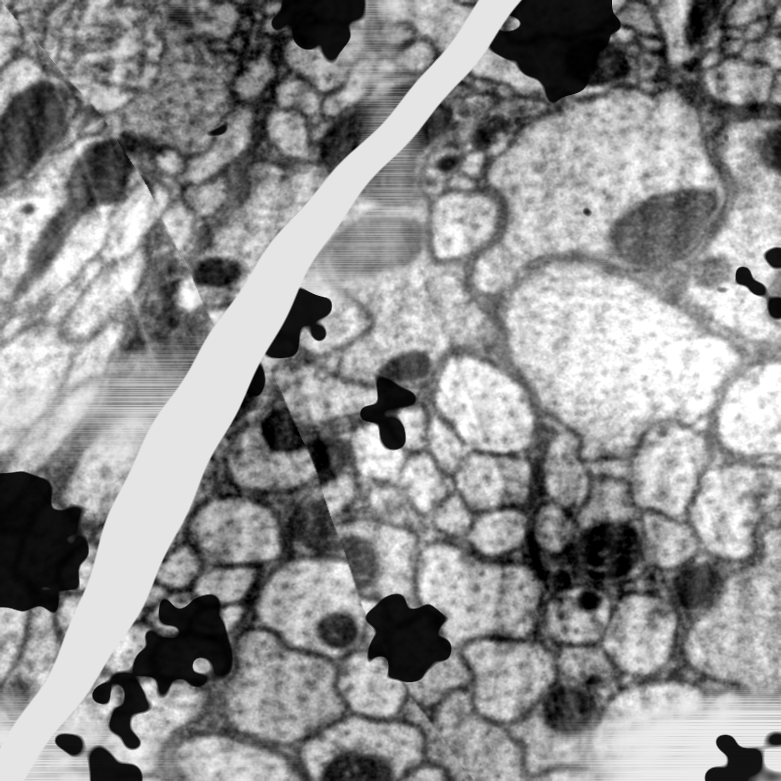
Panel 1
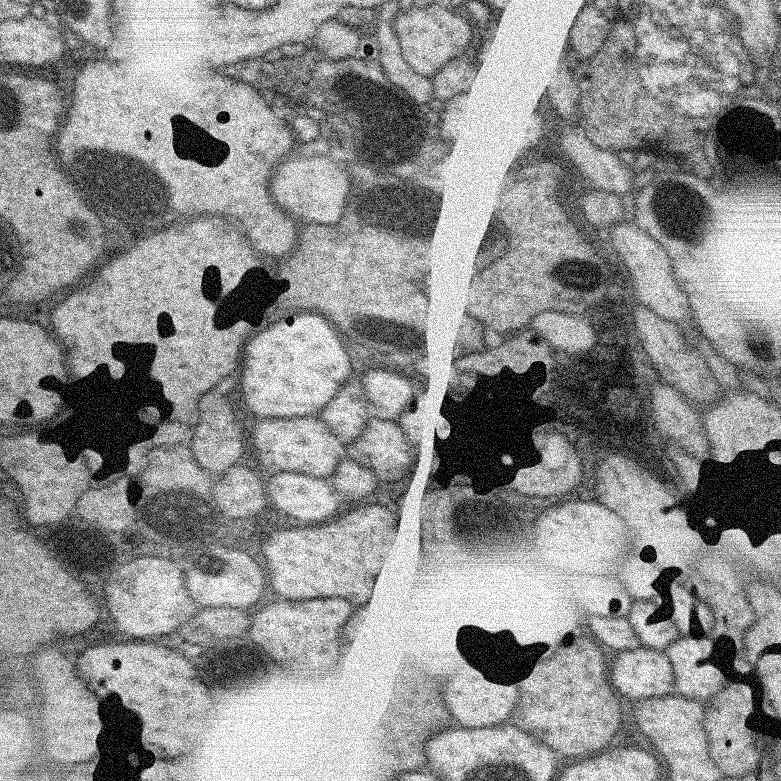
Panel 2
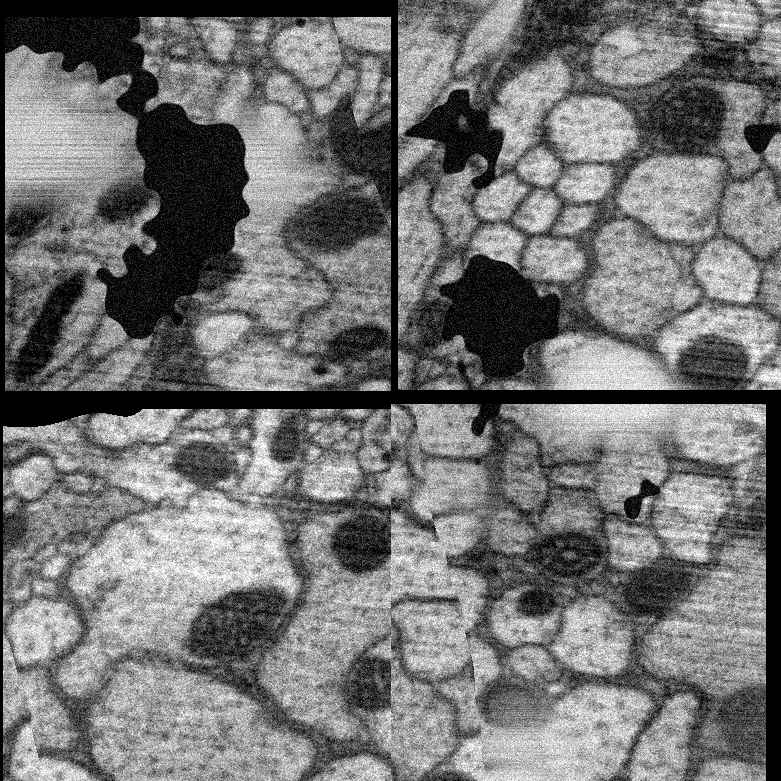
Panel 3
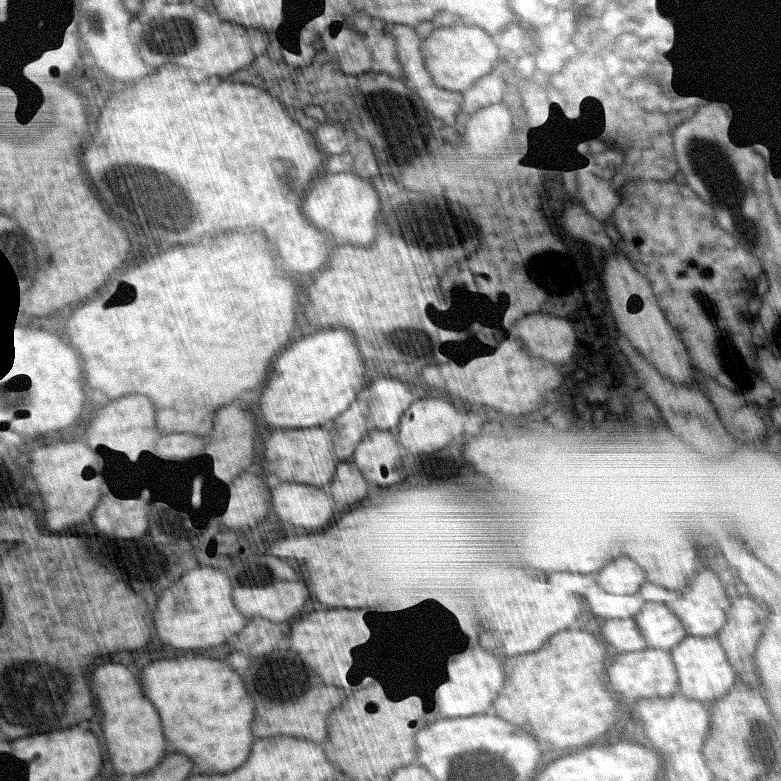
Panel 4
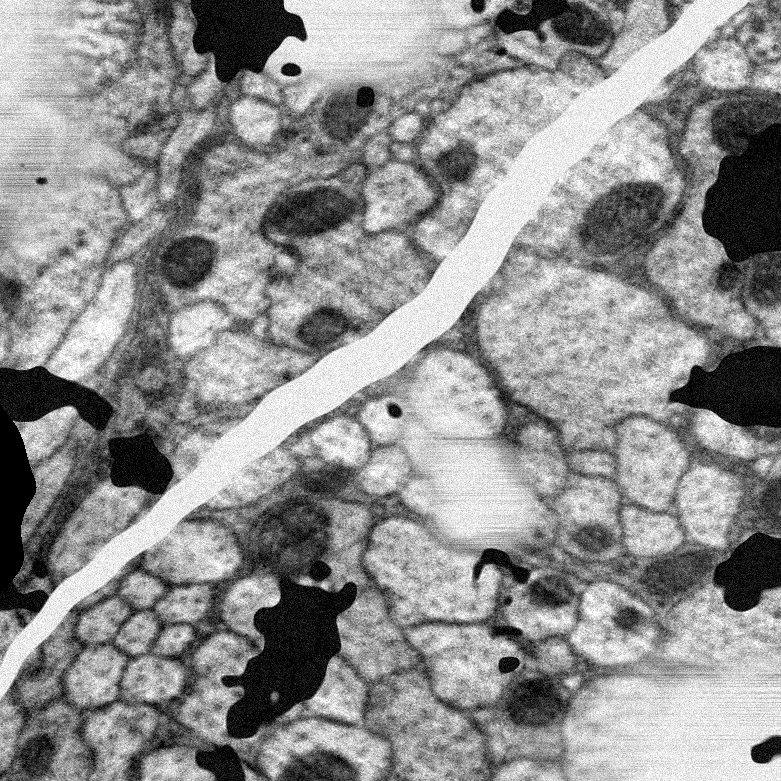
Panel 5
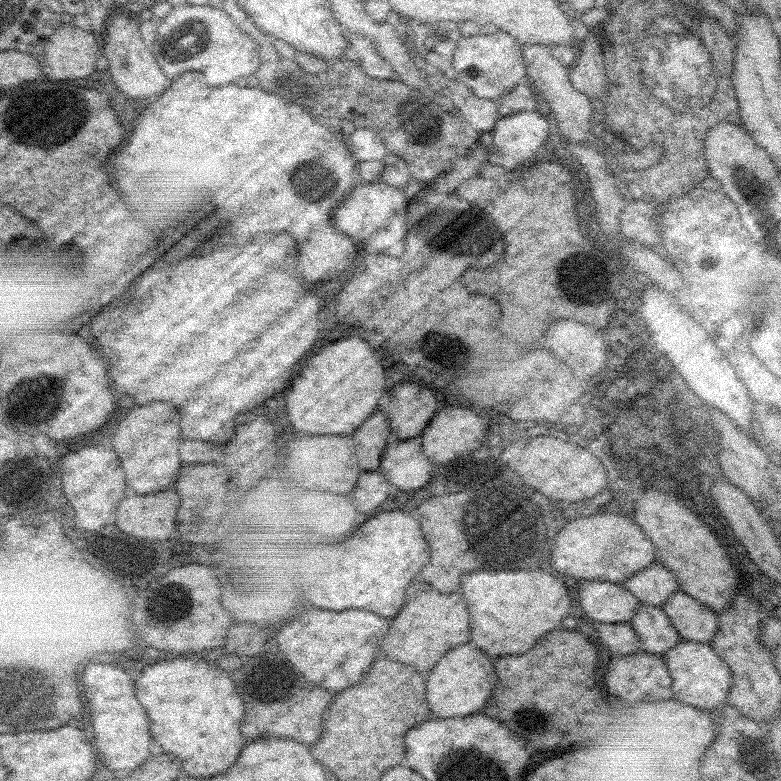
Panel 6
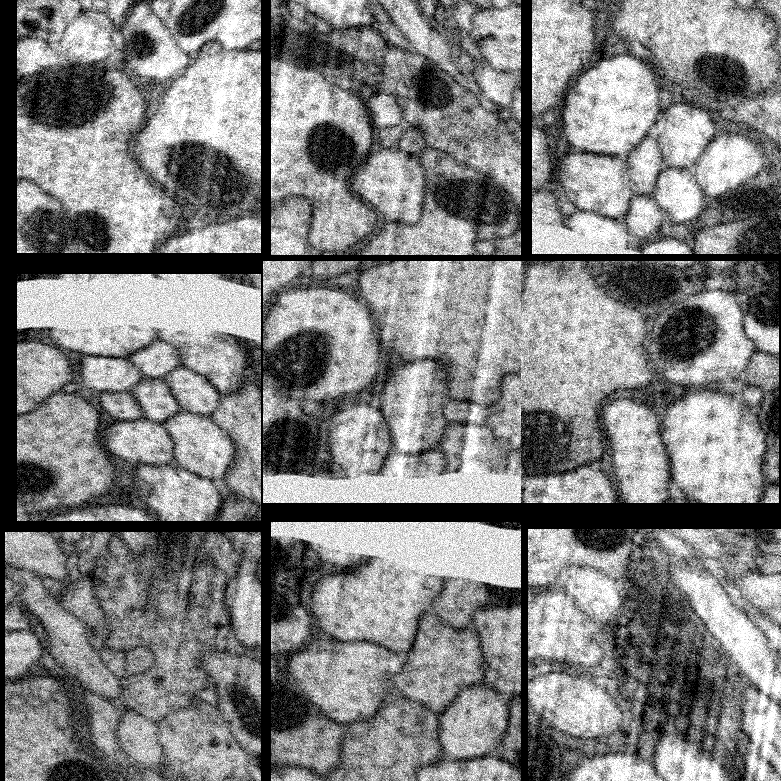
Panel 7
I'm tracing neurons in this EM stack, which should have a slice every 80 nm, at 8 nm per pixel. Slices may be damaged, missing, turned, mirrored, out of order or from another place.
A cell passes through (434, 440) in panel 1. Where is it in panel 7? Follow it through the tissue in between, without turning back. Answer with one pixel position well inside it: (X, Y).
(643, 165)

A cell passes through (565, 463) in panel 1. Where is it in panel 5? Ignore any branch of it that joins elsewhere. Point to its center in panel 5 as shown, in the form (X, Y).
(541, 465)

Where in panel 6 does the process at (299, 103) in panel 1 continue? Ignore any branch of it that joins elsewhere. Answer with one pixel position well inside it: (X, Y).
(519, 99)

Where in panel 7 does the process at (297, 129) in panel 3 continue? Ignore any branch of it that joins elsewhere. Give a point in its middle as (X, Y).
(12, 651)

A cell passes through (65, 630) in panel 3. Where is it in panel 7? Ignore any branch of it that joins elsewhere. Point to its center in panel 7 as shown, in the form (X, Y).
(392, 180)

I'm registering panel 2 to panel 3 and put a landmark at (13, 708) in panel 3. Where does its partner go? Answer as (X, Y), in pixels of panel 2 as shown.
(338, 306)

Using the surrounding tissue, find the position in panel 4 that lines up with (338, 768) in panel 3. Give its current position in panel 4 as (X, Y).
(41, 340)

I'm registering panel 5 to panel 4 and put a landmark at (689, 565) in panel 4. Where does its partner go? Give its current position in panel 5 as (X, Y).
(64, 557)

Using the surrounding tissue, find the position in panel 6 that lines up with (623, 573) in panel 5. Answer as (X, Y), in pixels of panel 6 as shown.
(172, 557)

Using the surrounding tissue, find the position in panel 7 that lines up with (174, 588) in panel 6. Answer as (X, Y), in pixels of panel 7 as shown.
(692, 315)

